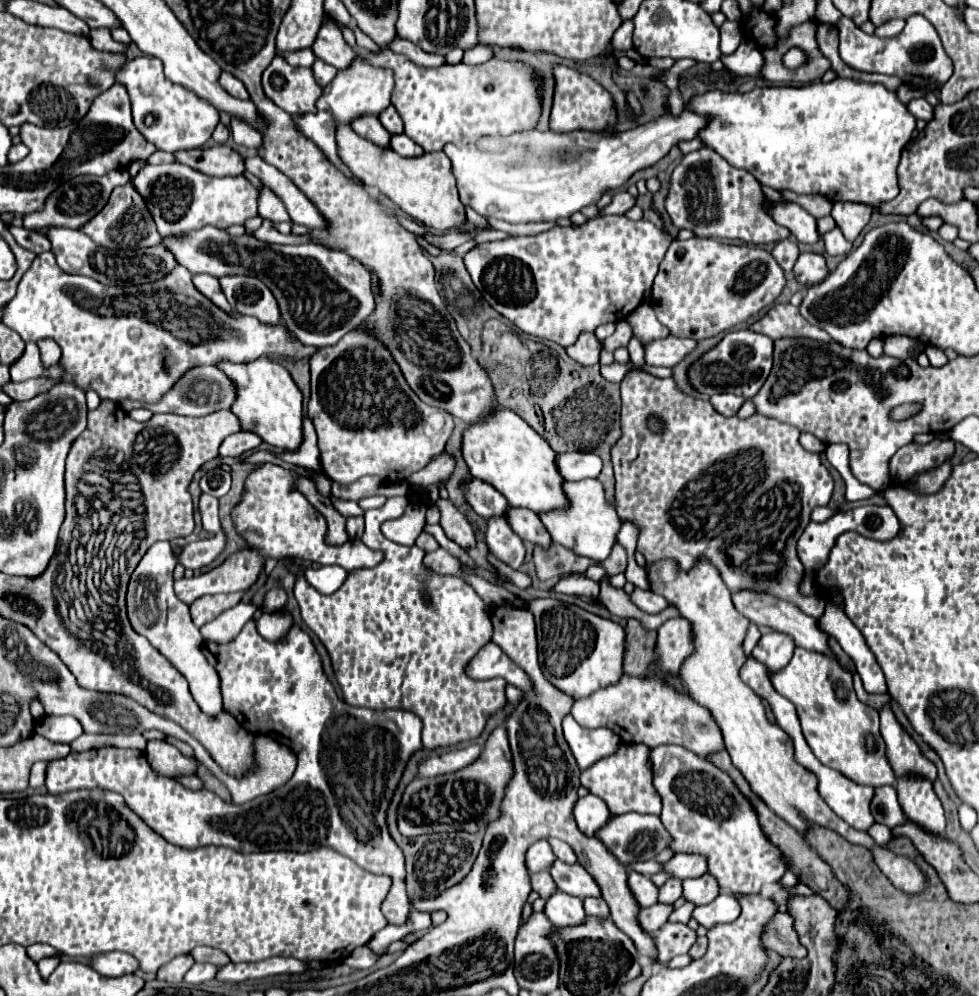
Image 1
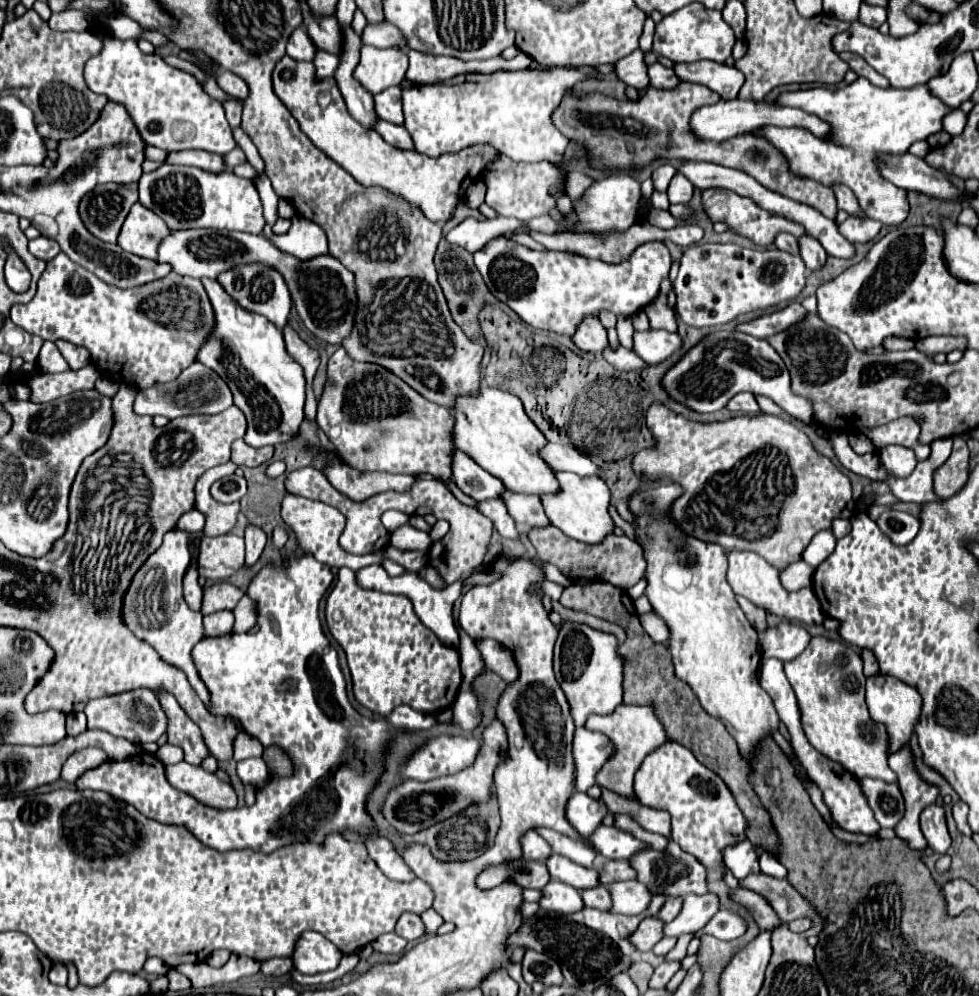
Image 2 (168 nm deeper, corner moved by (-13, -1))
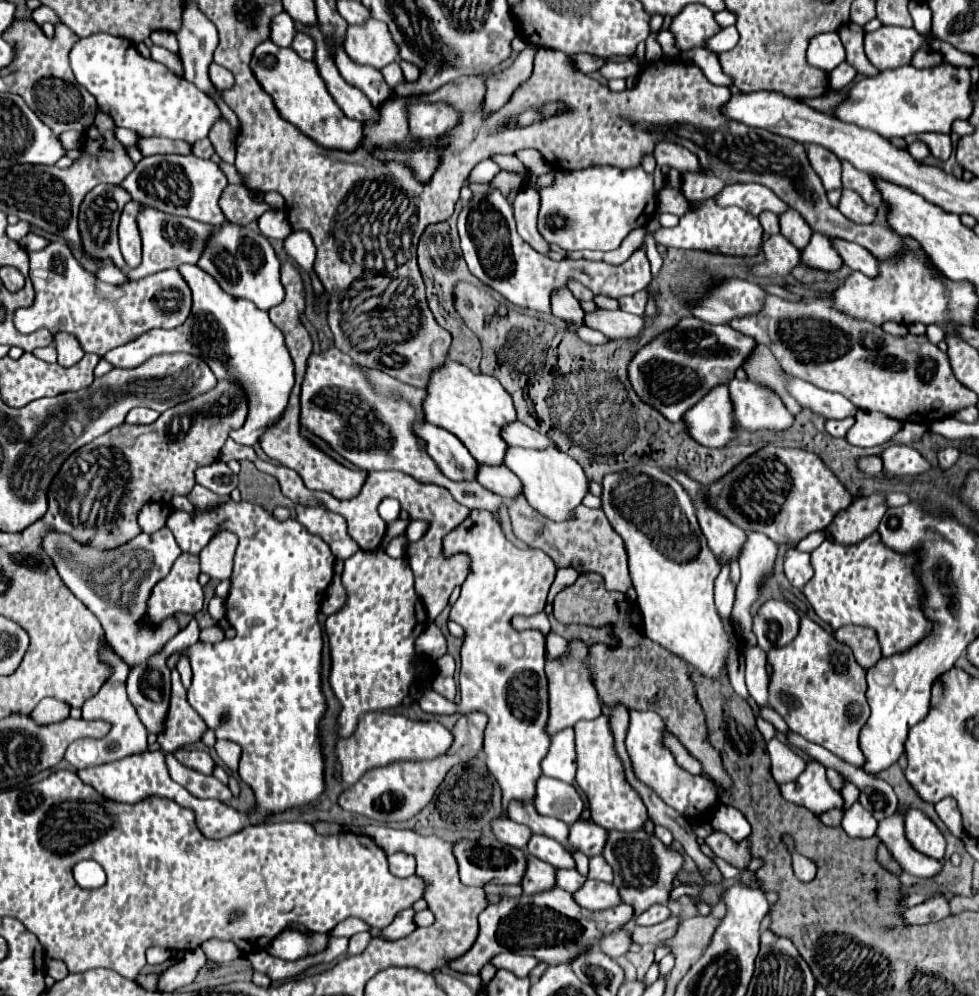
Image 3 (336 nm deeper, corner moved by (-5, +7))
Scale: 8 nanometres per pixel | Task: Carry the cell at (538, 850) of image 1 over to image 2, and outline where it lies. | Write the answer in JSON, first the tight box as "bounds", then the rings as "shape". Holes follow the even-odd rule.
{"bounds":[521,831,551,861],"shape":[[[529,831],[521,837],[521,851],[525,859],[533,859],[533,861],[545,861],[551,855],[547,841],[539,837],[535,831]]]}

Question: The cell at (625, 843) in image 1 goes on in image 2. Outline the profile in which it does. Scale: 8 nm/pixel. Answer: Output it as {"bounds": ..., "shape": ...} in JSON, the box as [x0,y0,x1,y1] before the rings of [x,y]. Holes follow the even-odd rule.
{"bounds":[589,825,647,859],"shape":[[[605,825],[597,827],[589,837],[589,841],[605,859],[629,859],[635,851],[647,847],[645,843],[631,837],[629,833]]]}

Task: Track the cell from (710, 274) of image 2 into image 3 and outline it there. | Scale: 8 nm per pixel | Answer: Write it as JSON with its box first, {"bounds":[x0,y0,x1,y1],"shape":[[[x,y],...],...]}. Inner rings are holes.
{"bounds":[747,235,801,279],"shape":[[[771,235],[763,243],[763,253],[765,261],[757,263],[755,267],[747,267],[747,271],[753,273],[755,277],[775,279],[791,275],[791,271],[801,261],[801,253],[783,235]]]}

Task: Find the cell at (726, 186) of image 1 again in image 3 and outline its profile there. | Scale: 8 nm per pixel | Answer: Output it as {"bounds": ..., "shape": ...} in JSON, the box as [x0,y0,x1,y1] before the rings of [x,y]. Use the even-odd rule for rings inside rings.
{"bounds":[713,183,791,217],"shape":[[[733,183],[733,185],[725,185],[713,197],[713,201],[717,205],[721,205],[721,207],[737,205],[743,211],[751,213],[753,217],[759,217],[763,211],[771,211],[771,213],[783,215],[785,211],[791,209],[771,189],[767,189],[763,185],[757,185],[757,183]]]}

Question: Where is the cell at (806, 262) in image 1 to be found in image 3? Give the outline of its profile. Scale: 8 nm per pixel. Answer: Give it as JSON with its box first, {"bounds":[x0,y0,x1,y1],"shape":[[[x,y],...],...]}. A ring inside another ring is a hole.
{"bounds":[779,209,813,251],"shape":[[[791,209],[789,213],[783,213],[779,217],[779,223],[781,223],[781,235],[787,237],[799,251],[803,251],[809,245],[813,231],[797,211]]]}

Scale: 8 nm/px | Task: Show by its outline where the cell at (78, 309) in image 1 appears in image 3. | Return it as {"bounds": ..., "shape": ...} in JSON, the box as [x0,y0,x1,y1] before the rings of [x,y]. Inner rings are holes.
{"bounds":[15,241,191,357],"shape":[[[53,241],[45,249],[29,253],[29,257],[35,301],[31,307],[15,309],[15,329],[19,333],[33,333],[41,327],[51,333],[65,331],[79,339],[85,353],[103,357],[109,349],[133,341],[153,327],[179,327],[191,313],[191,289],[177,269],[153,273],[145,279],[115,287],[101,283],[101,279],[87,271],[63,241]]]}

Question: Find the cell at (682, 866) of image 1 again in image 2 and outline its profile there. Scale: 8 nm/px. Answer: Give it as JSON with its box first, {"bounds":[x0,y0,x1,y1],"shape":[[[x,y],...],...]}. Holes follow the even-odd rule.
{"bounds":[629,841,707,897],"shape":[[[669,841],[665,851],[655,849],[641,849],[633,857],[629,857],[629,863],[633,869],[637,869],[637,881],[641,881],[653,895],[663,893],[665,897],[685,897],[689,893],[693,895],[705,895],[707,893],[707,869],[697,861],[697,857],[685,853],[679,845],[673,845]]]}

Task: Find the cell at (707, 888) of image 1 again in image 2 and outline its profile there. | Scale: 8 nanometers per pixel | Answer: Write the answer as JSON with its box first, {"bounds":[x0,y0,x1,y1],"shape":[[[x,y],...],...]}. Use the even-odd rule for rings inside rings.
{"bounds":[665,893,719,937],"shape":[[[711,893],[705,895],[687,895],[683,899],[681,913],[665,925],[665,937],[681,937],[681,935],[697,935],[709,919],[719,911],[717,897]]]}

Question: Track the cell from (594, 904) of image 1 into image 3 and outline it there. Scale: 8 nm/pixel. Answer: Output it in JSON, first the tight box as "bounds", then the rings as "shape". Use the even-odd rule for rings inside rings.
{"bounds":[557,869,585,893],"shape":[[[559,869],[557,871],[557,885],[569,893],[575,893],[585,883],[585,877],[577,869]]]}

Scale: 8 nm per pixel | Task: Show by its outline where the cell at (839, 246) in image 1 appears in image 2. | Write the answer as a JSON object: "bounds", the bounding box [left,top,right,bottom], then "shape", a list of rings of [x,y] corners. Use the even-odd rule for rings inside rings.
{"bounds":[839,217,881,245],"shape":[[[847,217],[845,223],[839,225],[839,233],[853,241],[853,245],[857,243],[867,243],[871,241],[881,229],[881,221],[873,221],[869,217]]]}

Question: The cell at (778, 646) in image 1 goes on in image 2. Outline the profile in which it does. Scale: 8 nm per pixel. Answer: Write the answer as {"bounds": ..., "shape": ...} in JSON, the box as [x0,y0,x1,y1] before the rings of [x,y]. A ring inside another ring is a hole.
{"bounds":[759,621,811,661],"shape":[[[781,621],[779,625],[767,627],[759,633],[759,647],[763,657],[791,661],[807,647],[809,639],[811,635],[805,627],[791,621]]]}

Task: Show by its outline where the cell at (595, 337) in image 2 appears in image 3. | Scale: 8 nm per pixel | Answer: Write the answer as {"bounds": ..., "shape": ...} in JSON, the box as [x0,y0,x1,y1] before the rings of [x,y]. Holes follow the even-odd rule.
{"bounds":[551,289,585,325],"shape":[[[559,289],[553,293],[551,311],[555,317],[563,319],[569,325],[585,325],[585,311],[581,309],[579,301],[569,293],[569,289]]]}

